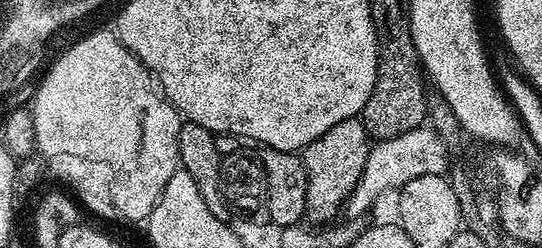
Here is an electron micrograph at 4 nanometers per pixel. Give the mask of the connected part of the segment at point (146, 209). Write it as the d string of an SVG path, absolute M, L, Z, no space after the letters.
M114 30L86 34L79 47L69 55L58 54L56 59L40 83L31 106L36 150L69 151L111 161L111 173L115 169L115 193L111 189L111 201L95 201L91 213L109 221L148 220L163 189L180 166L178 143L183 122L180 111L162 95L153 76Z

